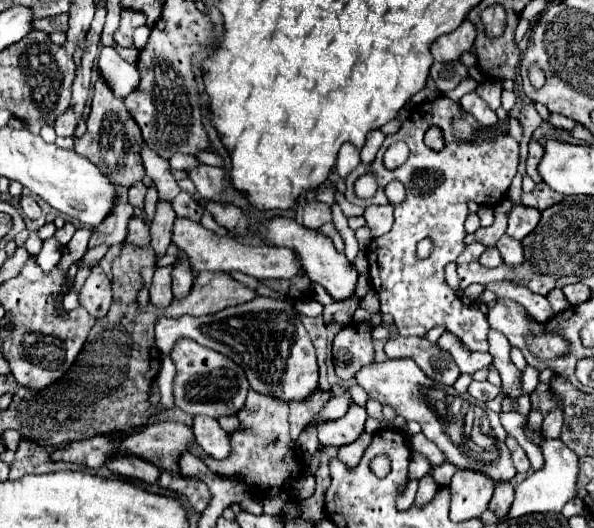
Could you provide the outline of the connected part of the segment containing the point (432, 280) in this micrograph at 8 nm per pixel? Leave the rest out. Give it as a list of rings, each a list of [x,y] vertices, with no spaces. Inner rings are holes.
[[[435,98],[425,106],[415,108],[403,122],[401,130],[385,138],[375,162],[359,164],[347,176],[345,198],[357,206],[389,204],[383,192],[385,186],[391,180],[399,180],[405,186],[405,200],[395,206],[395,226],[385,236],[375,238],[367,252],[371,286],[379,294],[379,312],[395,318],[395,326],[401,336],[425,336],[431,328],[443,326],[459,336],[471,350],[485,352],[489,350],[487,334],[491,330],[487,316],[481,310],[469,310],[461,304],[457,292],[445,282],[443,270],[449,262],[455,262],[465,248],[467,232],[463,224],[469,216],[467,202],[475,200],[479,206],[495,206],[503,200],[517,174],[519,144],[509,134],[503,136],[503,140],[495,140],[495,144],[455,144],[455,140],[451,140],[451,116],[455,116],[455,112],[461,112],[461,106],[449,98]],[[431,126],[439,126],[443,134],[447,134],[447,138],[443,136],[445,146],[439,152],[431,150],[423,142],[425,132]],[[397,140],[403,140],[411,154],[403,166],[387,170],[383,166],[383,154],[387,146]],[[367,172],[375,174],[377,192],[373,198],[361,200],[355,196],[355,182]],[[423,238],[433,242],[429,258],[417,258],[417,242]]]

